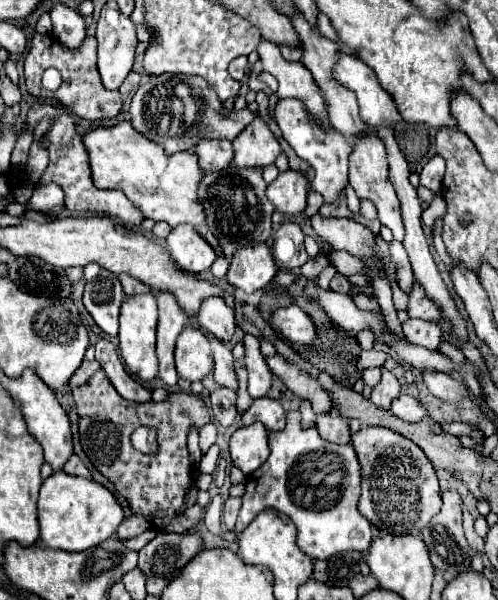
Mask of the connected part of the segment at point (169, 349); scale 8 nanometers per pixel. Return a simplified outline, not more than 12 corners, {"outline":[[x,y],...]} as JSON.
{"outline":[[172,295],[158,299],[158,377],[174,387],[174,349],[186,315]]}

